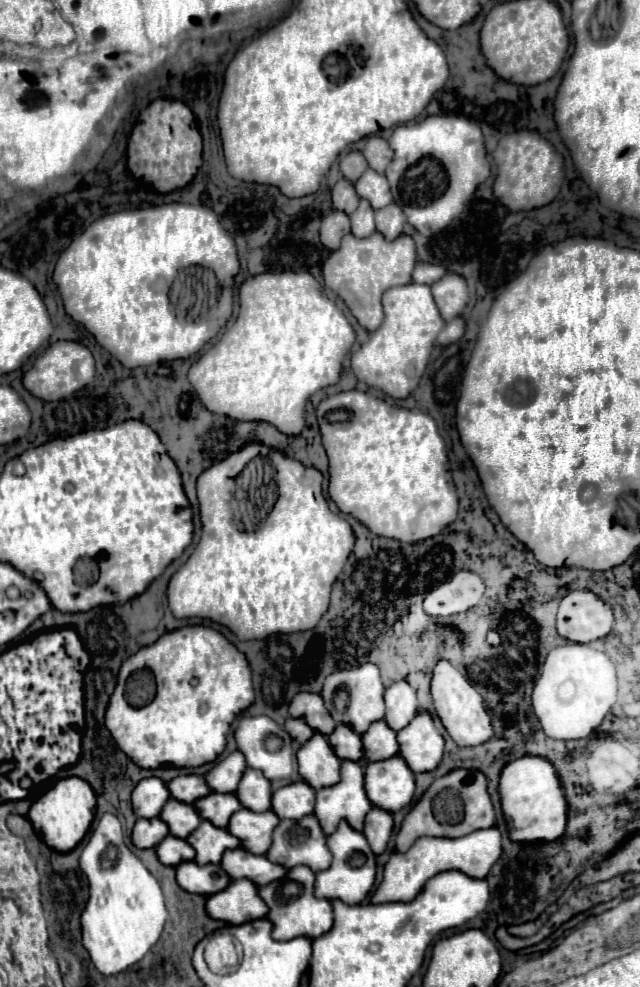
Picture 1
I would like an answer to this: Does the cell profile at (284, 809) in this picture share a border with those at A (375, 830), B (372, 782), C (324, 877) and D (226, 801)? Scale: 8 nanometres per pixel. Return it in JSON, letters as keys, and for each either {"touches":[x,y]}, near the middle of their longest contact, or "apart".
{"A":"apart","B":"apart","C":"apart","D":"apart"}

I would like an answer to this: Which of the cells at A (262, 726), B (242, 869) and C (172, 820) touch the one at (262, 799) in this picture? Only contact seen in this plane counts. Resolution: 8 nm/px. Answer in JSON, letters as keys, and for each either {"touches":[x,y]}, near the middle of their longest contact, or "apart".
{"A":{"touches":[261,773]},"B":"apart","C":"apart"}

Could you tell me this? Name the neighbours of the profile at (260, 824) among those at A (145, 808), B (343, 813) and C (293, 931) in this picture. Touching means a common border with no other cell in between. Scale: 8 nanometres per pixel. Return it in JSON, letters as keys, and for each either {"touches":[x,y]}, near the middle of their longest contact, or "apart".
{"A":"apart","B":"apart","C":"apart"}

